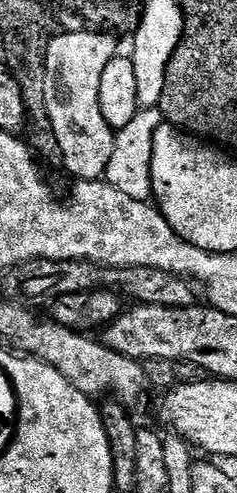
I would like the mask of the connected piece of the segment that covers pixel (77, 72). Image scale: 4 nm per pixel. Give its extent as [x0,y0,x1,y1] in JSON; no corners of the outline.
[45,29,116,181]

